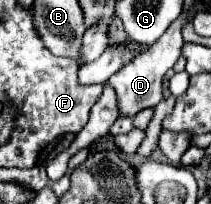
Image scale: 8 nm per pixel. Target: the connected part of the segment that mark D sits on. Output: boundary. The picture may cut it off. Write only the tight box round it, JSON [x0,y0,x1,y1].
[108,16,186,116]

